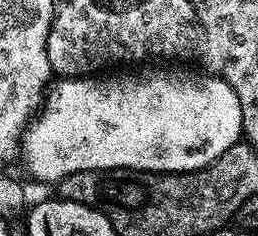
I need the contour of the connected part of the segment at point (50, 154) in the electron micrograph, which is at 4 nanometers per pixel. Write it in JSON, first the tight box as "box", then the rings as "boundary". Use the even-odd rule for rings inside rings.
{"box":[23,73,242,183],"boundary":[[[153,73],[150,77],[105,76],[109,75],[96,79],[92,76],[61,79],[48,90],[39,116],[23,135],[23,161],[25,157],[31,176],[56,183],[75,171],[92,169],[195,173],[242,140],[239,99],[231,86],[216,75],[180,77],[177,73]]]}

